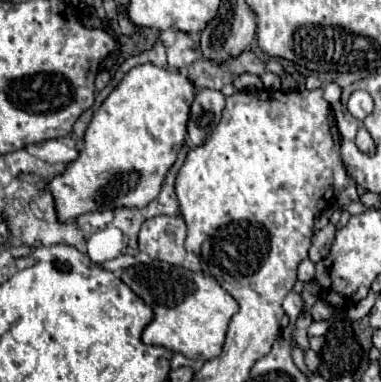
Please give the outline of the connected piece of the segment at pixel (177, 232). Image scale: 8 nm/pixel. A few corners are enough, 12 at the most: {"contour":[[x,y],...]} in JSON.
{"contour":[[155,216],[139,250],[187,270],[199,258],[183,248],[181,216]]}

